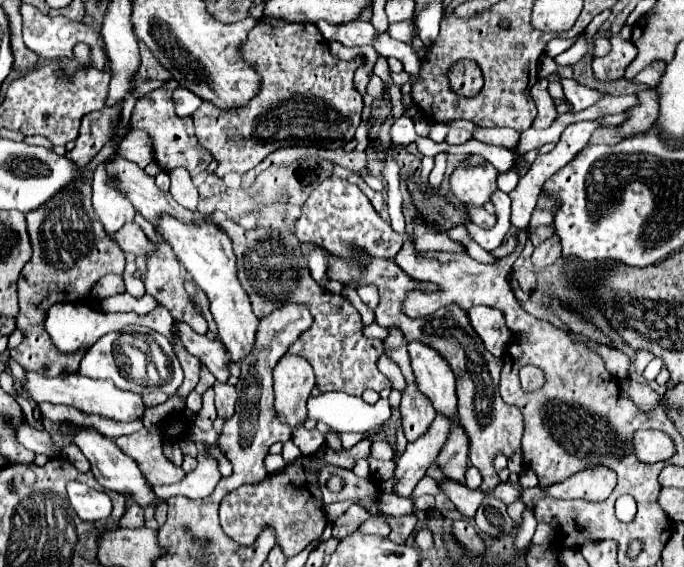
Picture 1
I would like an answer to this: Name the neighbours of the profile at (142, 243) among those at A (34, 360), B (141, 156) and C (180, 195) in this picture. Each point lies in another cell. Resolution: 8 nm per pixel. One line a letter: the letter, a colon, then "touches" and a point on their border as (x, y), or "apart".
A: touches (119, 246)
B: apart
C: apart

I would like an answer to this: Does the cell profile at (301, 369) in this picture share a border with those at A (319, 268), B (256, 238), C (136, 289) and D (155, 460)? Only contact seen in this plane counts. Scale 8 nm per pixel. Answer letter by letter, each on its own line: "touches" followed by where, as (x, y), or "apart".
A: apart
B: touches (308, 361)
C: apart
D: apart

